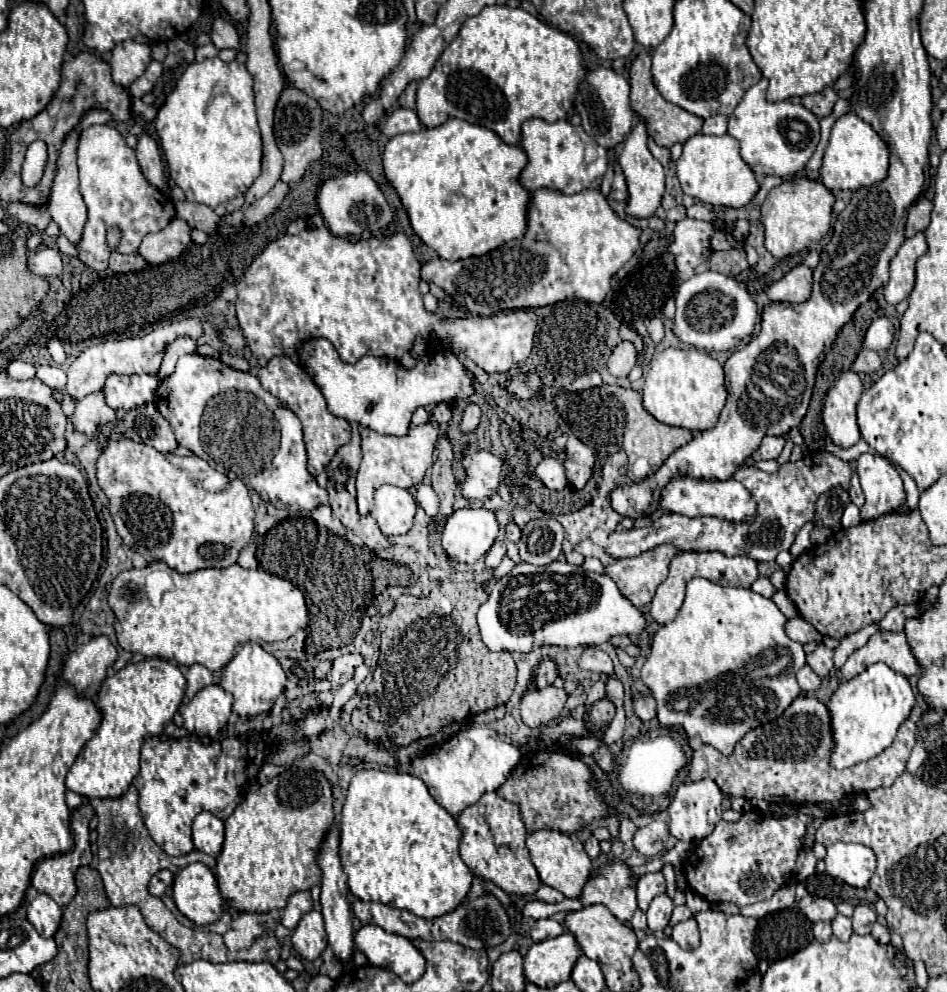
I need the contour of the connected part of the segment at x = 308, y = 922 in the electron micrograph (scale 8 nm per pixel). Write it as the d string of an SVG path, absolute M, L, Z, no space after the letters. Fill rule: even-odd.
M317 910L307 912L291 936L293 948L305 960L317 960L327 948L327 934L323 926L323 916Z

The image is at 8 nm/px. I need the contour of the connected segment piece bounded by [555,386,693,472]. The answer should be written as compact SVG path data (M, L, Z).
M597 386L585 392L577 394L561 394L555 398L555 406L571 432L589 448L595 452L617 452L619 448L627 452L629 464L635 462L635 458L647 458L651 464L651 470L655 472L677 448L687 444L693 436L685 428L675 428L657 422L645 408L641 394L629 388L621 386Z

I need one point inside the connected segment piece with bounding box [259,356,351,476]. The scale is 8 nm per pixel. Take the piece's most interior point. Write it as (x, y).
(323, 433)

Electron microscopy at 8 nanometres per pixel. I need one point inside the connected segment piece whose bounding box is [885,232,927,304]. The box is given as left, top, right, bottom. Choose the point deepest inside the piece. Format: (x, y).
(902, 279)

